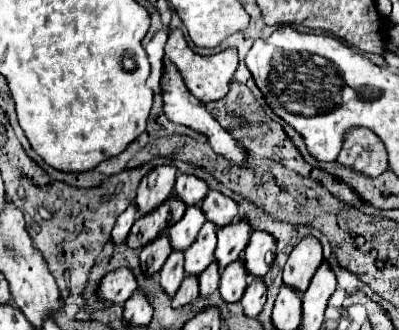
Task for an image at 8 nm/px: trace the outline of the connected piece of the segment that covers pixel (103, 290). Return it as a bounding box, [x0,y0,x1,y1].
[99,267,137,303]

